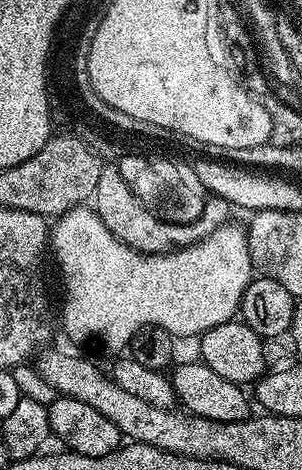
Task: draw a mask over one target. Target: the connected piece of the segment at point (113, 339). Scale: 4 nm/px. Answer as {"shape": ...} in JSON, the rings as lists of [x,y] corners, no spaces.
{"shape":[[[78,207],[67,211],[61,217],[56,218],[51,225],[51,257],[57,260],[57,269],[61,272],[61,285],[65,288],[65,302],[61,305],[61,313],[59,309],[59,325],[65,328],[65,333],[77,345],[85,345],[90,341],[93,345],[102,345],[105,349],[117,353],[120,349],[124,350],[132,341],[134,335],[140,333],[142,329],[150,327],[167,331],[175,339],[181,337],[193,337],[211,331],[211,327],[219,327],[219,323],[227,323],[234,320],[238,316],[241,300],[247,291],[250,281],[255,276],[253,260],[249,254],[249,234],[244,228],[241,229],[234,223],[226,223],[218,225],[212,230],[213,237],[209,237],[206,241],[197,241],[194,245],[178,247],[168,253],[140,253],[131,247],[127,247],[127,243],[123,243],[119,239],[115,239],[115,235],[111,235],[109,227],[103,223],[103,219],[99,219],[99,215],[92,208]]]}

